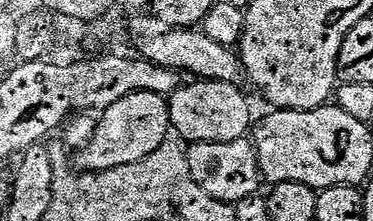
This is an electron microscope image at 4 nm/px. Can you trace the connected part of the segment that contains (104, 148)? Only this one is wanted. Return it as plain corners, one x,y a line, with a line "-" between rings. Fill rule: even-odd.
150,92
127,94
105,109
103,118
96,121
96,128
83,149
85,168
90,172
106,172
119,166
131,166
146,160
159,146
170,139
169,101
166,97
-
105,119
105,120
102,120

